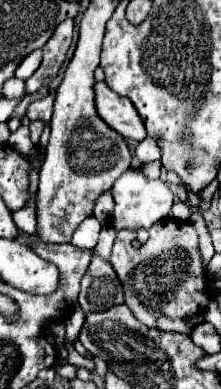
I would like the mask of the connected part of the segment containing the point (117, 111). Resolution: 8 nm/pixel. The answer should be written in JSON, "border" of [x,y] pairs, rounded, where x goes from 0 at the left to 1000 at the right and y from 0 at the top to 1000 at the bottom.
{"border":[[[430,208],[421,229],[430,229],[430,280],[502,332],[520,332],[538,347],[593,362],[647,362],[665,352],[656,321],[575,249],[538,249],[466,208]]]}

